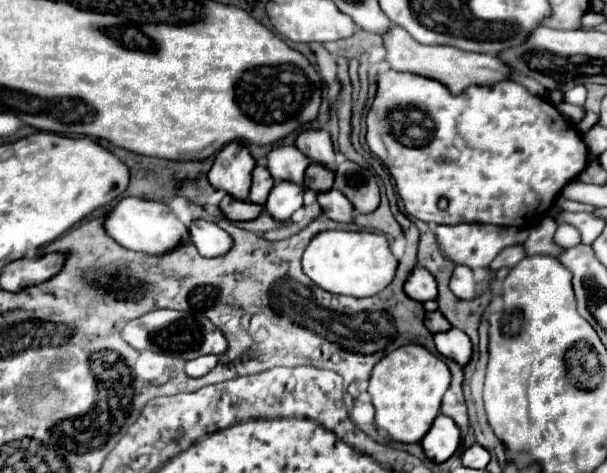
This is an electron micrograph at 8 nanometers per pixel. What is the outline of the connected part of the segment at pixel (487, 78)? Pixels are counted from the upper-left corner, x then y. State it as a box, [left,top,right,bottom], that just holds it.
[384,27,512,95]

